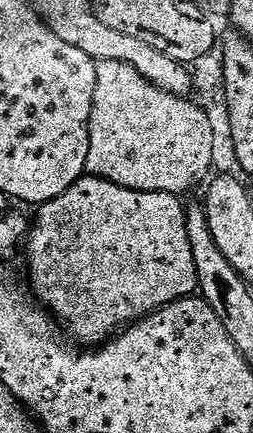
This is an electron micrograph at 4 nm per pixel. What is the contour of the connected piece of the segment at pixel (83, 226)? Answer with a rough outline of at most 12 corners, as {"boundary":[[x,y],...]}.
{"boundary":[[83,176],[28,234],[97,348],[198,290],[176,194]]}

